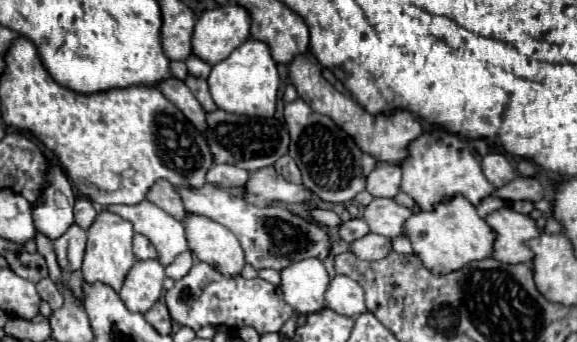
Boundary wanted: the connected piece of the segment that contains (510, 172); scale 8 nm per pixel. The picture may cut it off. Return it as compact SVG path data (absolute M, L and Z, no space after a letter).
M487 154L481 158L481 170L485 174L485 178L495 186L501 188L505 184L509 184L515 178L515 170L509 164L509 160L503 154Z

